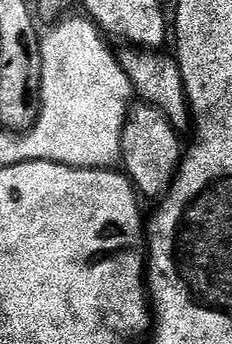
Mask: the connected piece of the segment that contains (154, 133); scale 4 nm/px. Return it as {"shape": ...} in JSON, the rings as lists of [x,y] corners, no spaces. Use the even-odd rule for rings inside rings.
{"shape":[[[140,102],[128,109],[128,120],[123,126],[120,164],[141,197],[158,200],[168,192],[183,159],[184,148],[182,144],[180,146],[180,140],[166,116],[157,108]]]}

